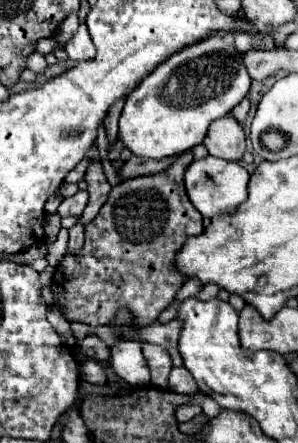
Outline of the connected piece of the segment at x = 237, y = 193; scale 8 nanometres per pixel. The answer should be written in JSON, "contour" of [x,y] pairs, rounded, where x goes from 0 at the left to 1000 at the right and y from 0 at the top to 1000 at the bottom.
{"contour":[[[685,354],[651,363],[617,395],[617,418],[624,418],[624,436],[644,454],[644,463],[678,481],[678,490],[691,494],[718,494],[718,490],[745,490],[745,485],[772,485],[792,476],[792,467],[826,454],[832,445],[832,404],[839,391],[779,363],[752,363],[732,354]]]}

